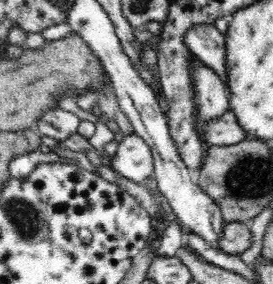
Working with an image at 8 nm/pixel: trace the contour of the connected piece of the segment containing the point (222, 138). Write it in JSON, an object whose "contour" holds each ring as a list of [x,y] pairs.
{"contour":[[[229,109],[218,122],[204,124],[202,137],[206,146],[230,146],[248,139],[248,131],[238,123],[234,110]]]}

